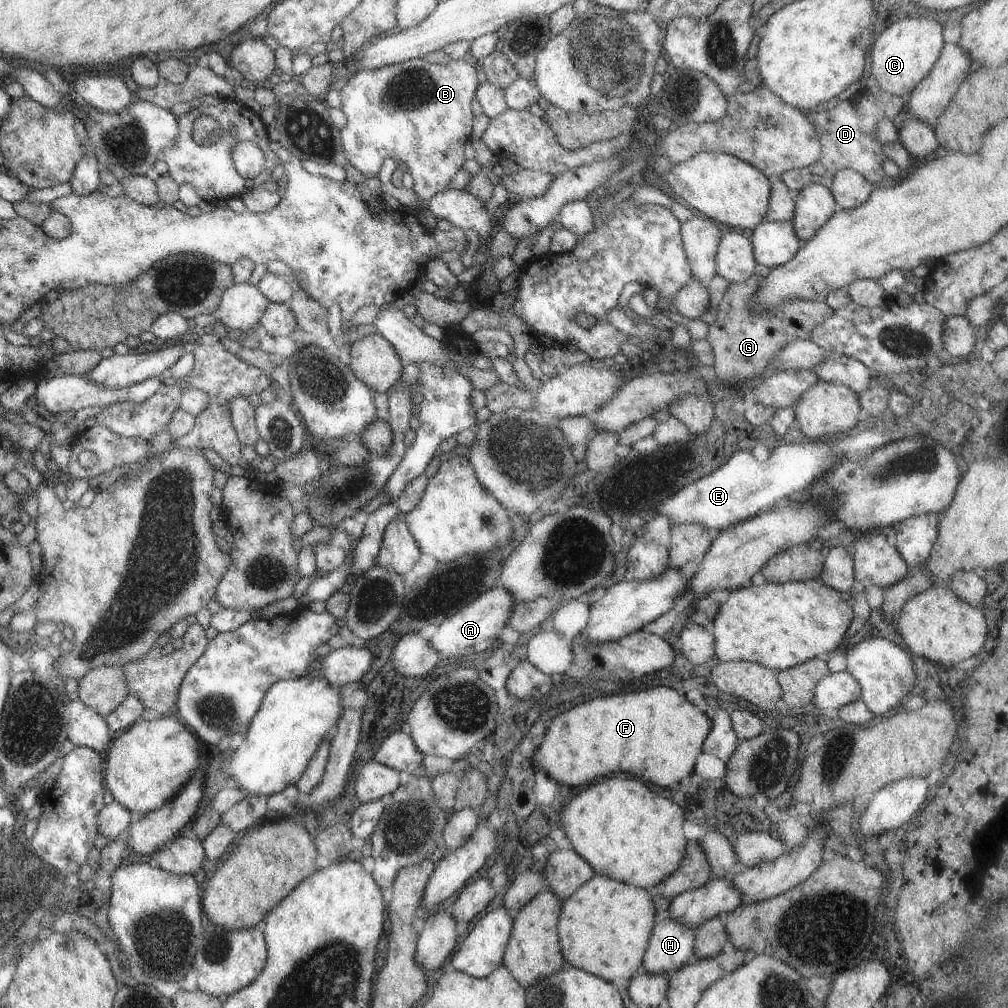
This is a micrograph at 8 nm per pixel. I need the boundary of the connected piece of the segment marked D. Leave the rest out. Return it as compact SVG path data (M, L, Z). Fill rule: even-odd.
M865 98L859 100L840 101L831 110L812 110L809 115L817 140L820 144L819 158L805 168L782 172L779 180L792 192L799 192L804 186L811 183L822 184L825 188L831 184L833 175L841 169L851 169L858 172L873 186L885 183L881 163L886 156L883 154L878 140L874 137L874 130L878 121L884 118L883 98Z

